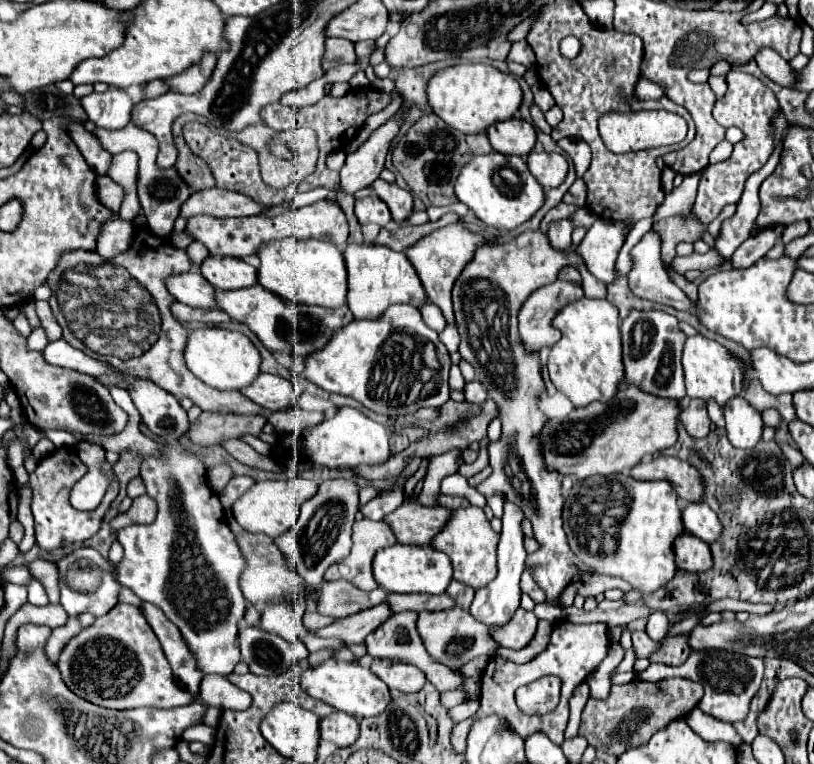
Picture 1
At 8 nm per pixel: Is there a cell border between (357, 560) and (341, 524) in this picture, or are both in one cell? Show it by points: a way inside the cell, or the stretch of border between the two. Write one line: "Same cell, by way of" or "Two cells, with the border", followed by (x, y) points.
Two cells, with the border (324, 581), (323, 576), (325, 575), (327, 568), (330, 568), (334, 563), (344, 560), (350, 554), (352, 548), (352, 527), (356, 521)

